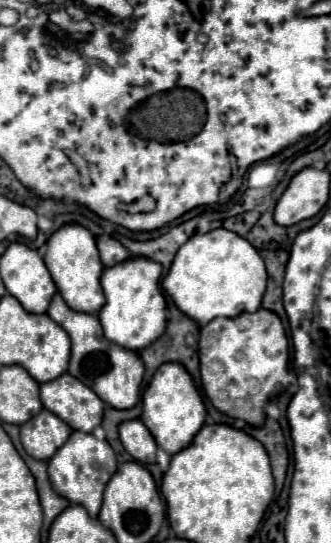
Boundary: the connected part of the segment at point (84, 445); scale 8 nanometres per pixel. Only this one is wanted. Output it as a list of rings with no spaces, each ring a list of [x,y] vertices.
[[[75,430],[69,436],[69,440],[49,460],[49,478],[51,478],[51,484],[55,486],[55,492],[59,496],[65,496],[73,504],[85,506],[91,518],[97,518],[101,510],[105,484],[109,482],[115,470],[117,470],[115,452],[107,444],[107,440],[97,440],[93,434],[79,432],[79,430]]]

